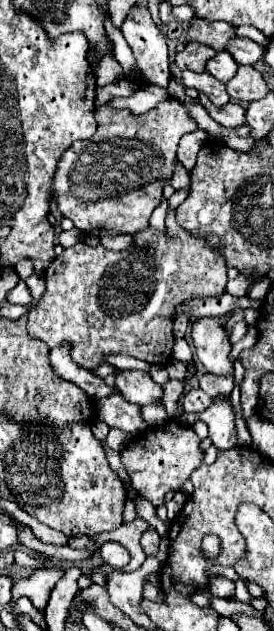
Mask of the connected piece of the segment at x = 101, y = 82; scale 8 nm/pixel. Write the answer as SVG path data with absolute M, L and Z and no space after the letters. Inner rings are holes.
M113 48L107 51L99 66L94 70L97 87L103 87L124 78L123 69L115 59Z

